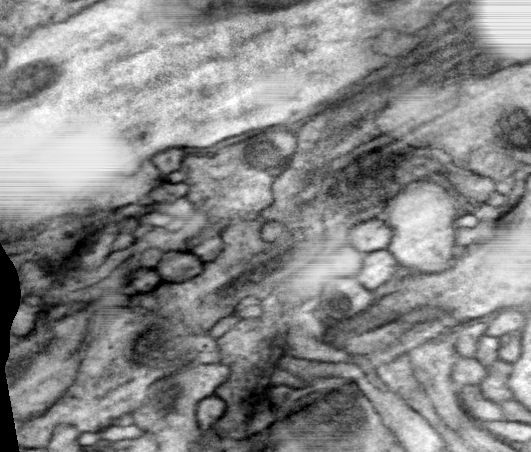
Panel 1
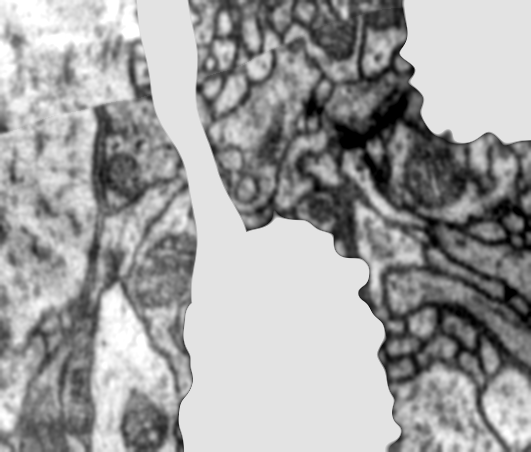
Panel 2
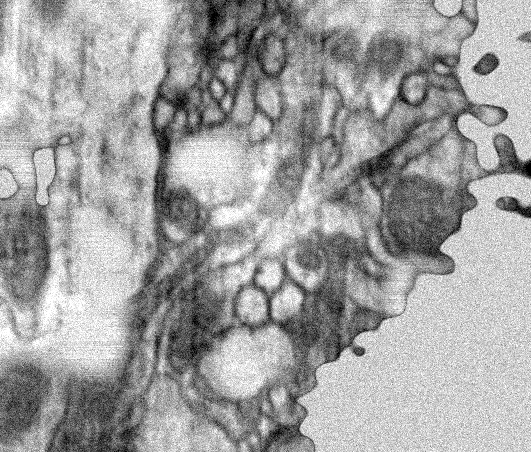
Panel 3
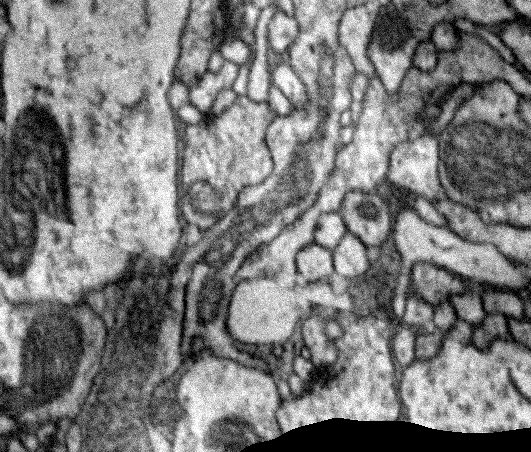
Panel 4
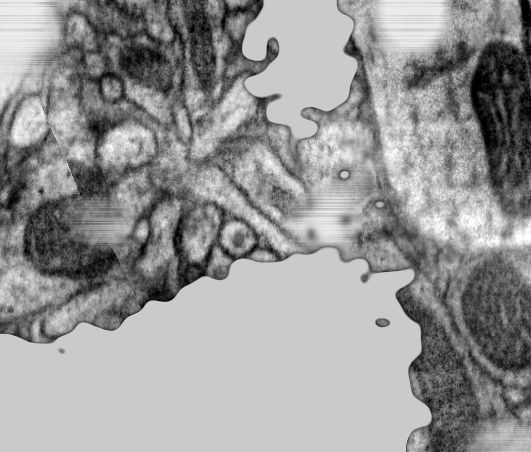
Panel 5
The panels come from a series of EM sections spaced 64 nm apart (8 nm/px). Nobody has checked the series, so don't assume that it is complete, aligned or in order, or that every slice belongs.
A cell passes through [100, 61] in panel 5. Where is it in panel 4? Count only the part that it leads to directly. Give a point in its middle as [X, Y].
[444, 38]

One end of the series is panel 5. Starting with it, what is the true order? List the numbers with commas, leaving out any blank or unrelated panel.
5, 4, 3, 1, 2

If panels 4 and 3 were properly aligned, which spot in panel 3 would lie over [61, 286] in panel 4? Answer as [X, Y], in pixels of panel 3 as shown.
[69, 311]

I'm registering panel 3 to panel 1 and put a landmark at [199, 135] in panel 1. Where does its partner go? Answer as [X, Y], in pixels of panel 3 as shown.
[147, 150]

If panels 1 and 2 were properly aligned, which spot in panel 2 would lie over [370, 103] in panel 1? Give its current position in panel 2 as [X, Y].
[98, 293]

